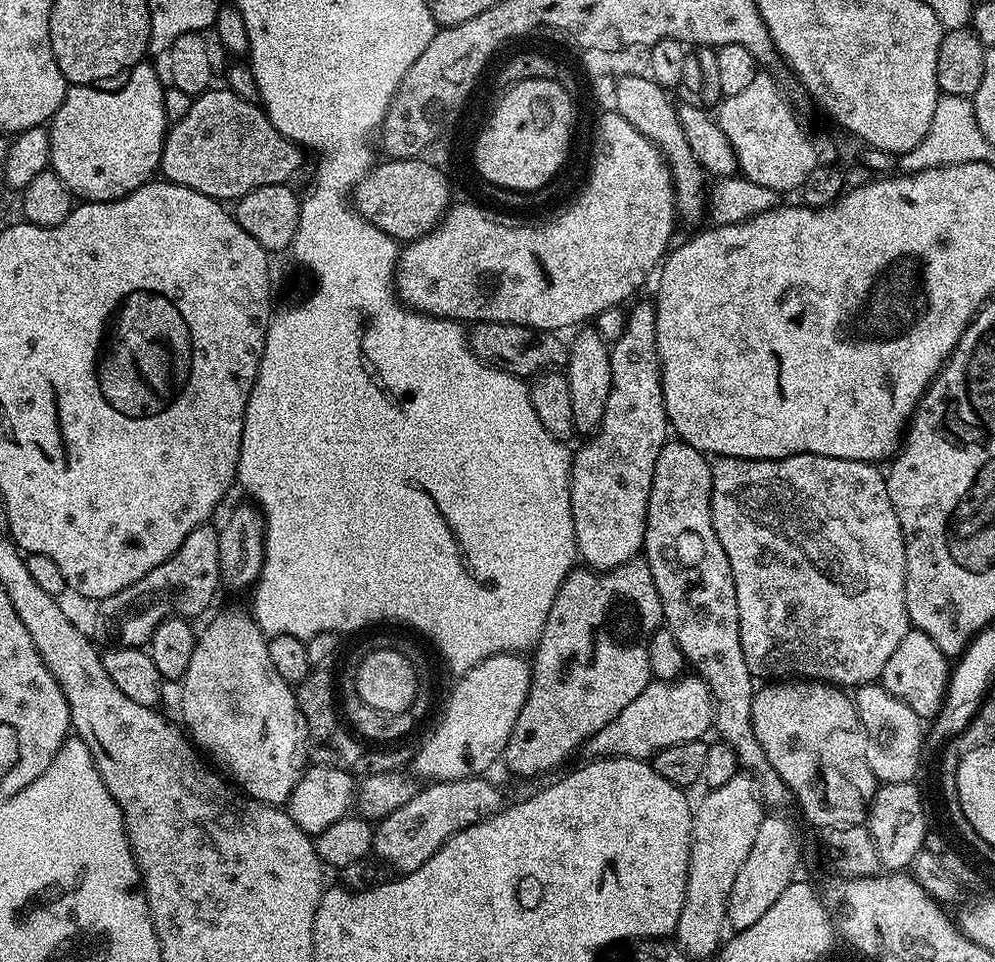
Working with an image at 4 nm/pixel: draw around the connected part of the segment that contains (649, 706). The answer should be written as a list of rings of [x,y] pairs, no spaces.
[[[681,674],[674,680],[653,679],[598,734],[588,737],[586,749],[588,756],[603,758],[606,756],[621,756],[622,758],[634,758],[635,760],[651,761],[666,746],[678,746],[678,742],[690,742],[707,737],[707,732],[713,727],[712,722],[712,695],[701,676],[695,674]]]

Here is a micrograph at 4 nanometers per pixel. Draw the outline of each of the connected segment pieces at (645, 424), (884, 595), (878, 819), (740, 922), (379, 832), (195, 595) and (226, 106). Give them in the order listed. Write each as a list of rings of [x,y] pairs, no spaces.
[[[651,299],[641,304],[633,303],[626,312],[626,326],[622,338],[610,345],[610,398],[606,398],[606,414],[602,422],[572,457],[572,481],[570,482],[570,506],[574,518],[574,538],[579,559],[587,567],[608,572],[633,559],[643,549],[646,534],[646,510],[650,502],[650,486],[654,482],[654,462],[662,446],[670,439],[668,415],[664,409],[660,355],[656,333],[656,306]]]
[[[798,454],[781,460],[747,460],[717,456],[711,461],[711,466],[712,525],[714,534],[718,534],[718,542],[722,542],[722,550],[726,550],[726,558],[730,562],[734,590],[738,598],[742,654],[753,677],[822,680],[826,684],[837,686],[859,686],[879,681],[882,670],[886,670],[890,654],[894,654],[894,650],[910,630],[906,610],[906,546],[904,535],[898,526],[898,514],[894,514],[894,506],[890,506],[890,494],[884,481],[885,473],[881,469],[879,472],[875,463],[866,460],[830,458],[818,454]]]
[[[881,783],[872,799],[866,817],[866,827],[878,846],[880,867],[884,870],[904,870],[912,859],[925,847],[924,839],[928,836],[928,816],[924,813],[924,800],[916,789],[915,783]]]
[[[765,815],[758,826],[758,834],[750,845],[750,855],[742,862],[742,870],[738,870],[738,878],[734,878],[734,890],[730,890],[728,899],[727,923],[739,930],[754,926],[778,898],[782,898],[782,890],[793,884],[796,867],[800,864],[800,840],[796,837],[796,828],[784,816]]]
[[[484,776],[457,780],[438,780],[421,787],[410,802],[398,806],[394,814],[379,821],[372,833],[375,859],[389,864],[393,873],[407,874],[418,870],[451,836],[490,818],[502,807],[500,792]]]
[[[209,522],[190,530],[186,542],[182,542],[162,566],[154,566],[154,570],[150,570],[146,578],[138,578],[134,586],[126,586],[126,590],[118,590],[118,594],[110,594],[110,598],[95,605],[100,628],[112,639],[113,645],[125,648],[147,645],[163,620],[200,616],[211,606],[216,591],[222,588],[218,558],[220,533],[214,525]]]
[[[213,86],[193,99],[190,110],[186,110],[186,118],[175,121],[167,129],[159,171],[163,179],[172,184],[198,190],[198,194],[206,194],[221,202],[235,202],[250,190],[258,190],[258,186],[288,184],[291,176],[299,170],[303,155],[300,145],[283,136],[272,125],[260,104],[245,102],[227,86]]]

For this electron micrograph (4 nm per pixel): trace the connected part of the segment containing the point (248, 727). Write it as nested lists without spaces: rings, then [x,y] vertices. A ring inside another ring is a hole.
[[[247,611],[220,612],[209,622],[208,625],[205,626],[204,632],[202,628],[196,645],[194,646],[194,658],[190,658],[190,666],[186,670],[186,674],[184,675],[184,679],[179,685],[179,688],[180,712],[184,715],[182,724],[186,729],[187,735],[191,737],[191,739],[195,741],[205,753],[208,751],[209,754],[221,764],[219,767],[231,777],[234,781],[235,787],[239,789],[239,791],[254,797],[254,799],[263,804],[274,804],[277,806],[287,805],[290,794],[294,790],[294,786],[297,782],[300,781],[302,775],[302,768],[299,768],[299,766],[296,765],[296,751],[300,748],[300,734],[302,738],[302,719],[299,706],[296,704],[296,693],[293,685],[286,683],[284,679],[278,675],[278,670],[274,670],[274,666],[270,666],[268,640]]]

